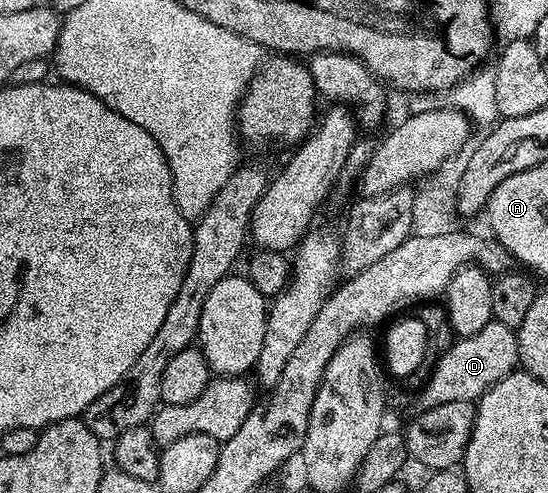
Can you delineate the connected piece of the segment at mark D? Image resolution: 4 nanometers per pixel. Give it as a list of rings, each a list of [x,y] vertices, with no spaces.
[[[488,322],[479,332],[475,332],[475,336],[457,338],[453,345],[443,352],[420,391],[420,409],[451,404],[451,400],[473,402],[482,394],[486,394],[499,380],[518,369],[520,360],[517,331],[507,328],[507,324]]]

